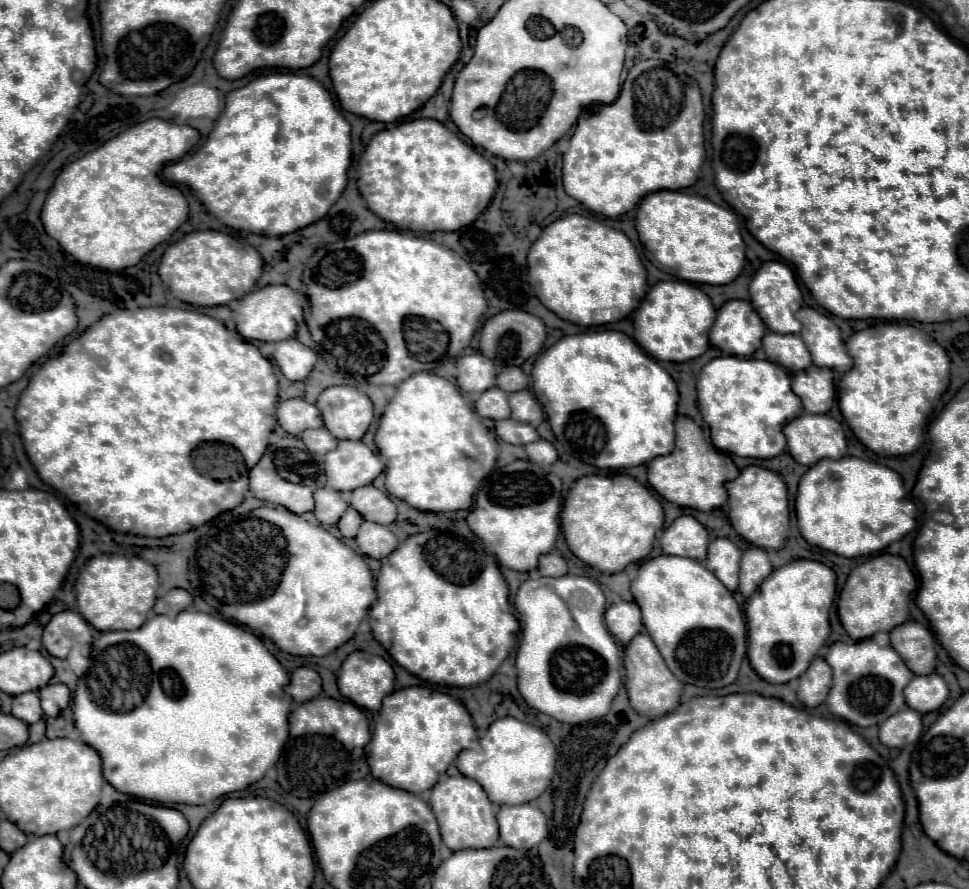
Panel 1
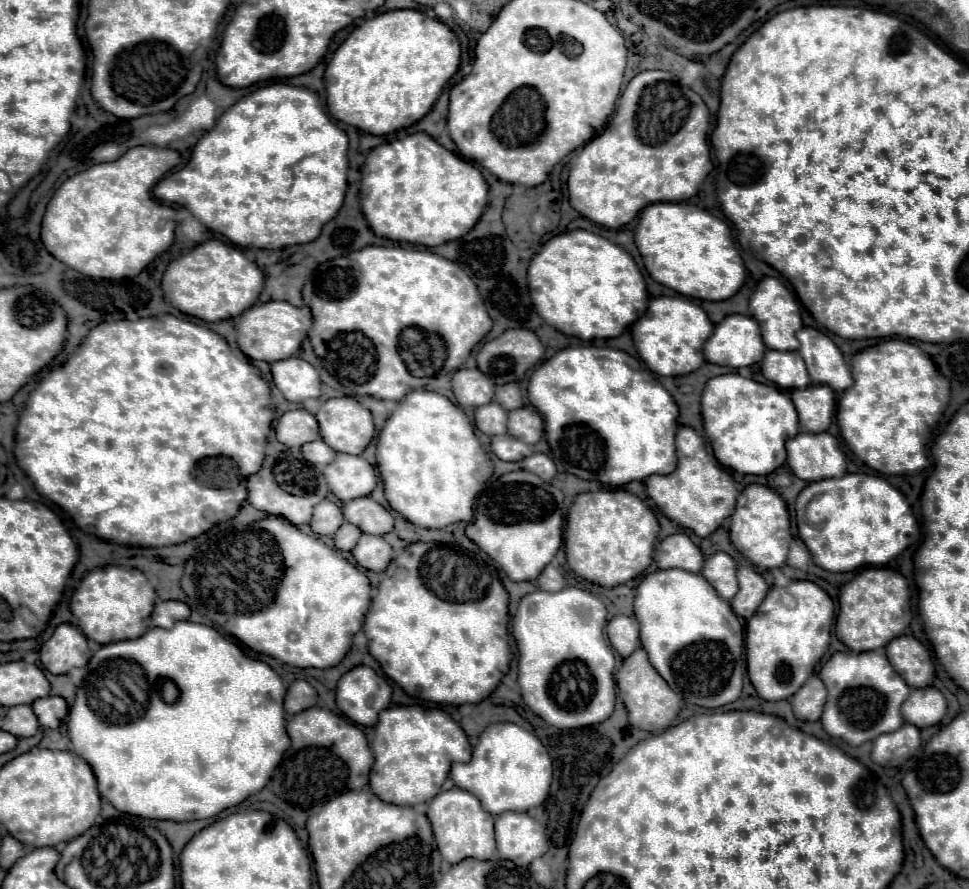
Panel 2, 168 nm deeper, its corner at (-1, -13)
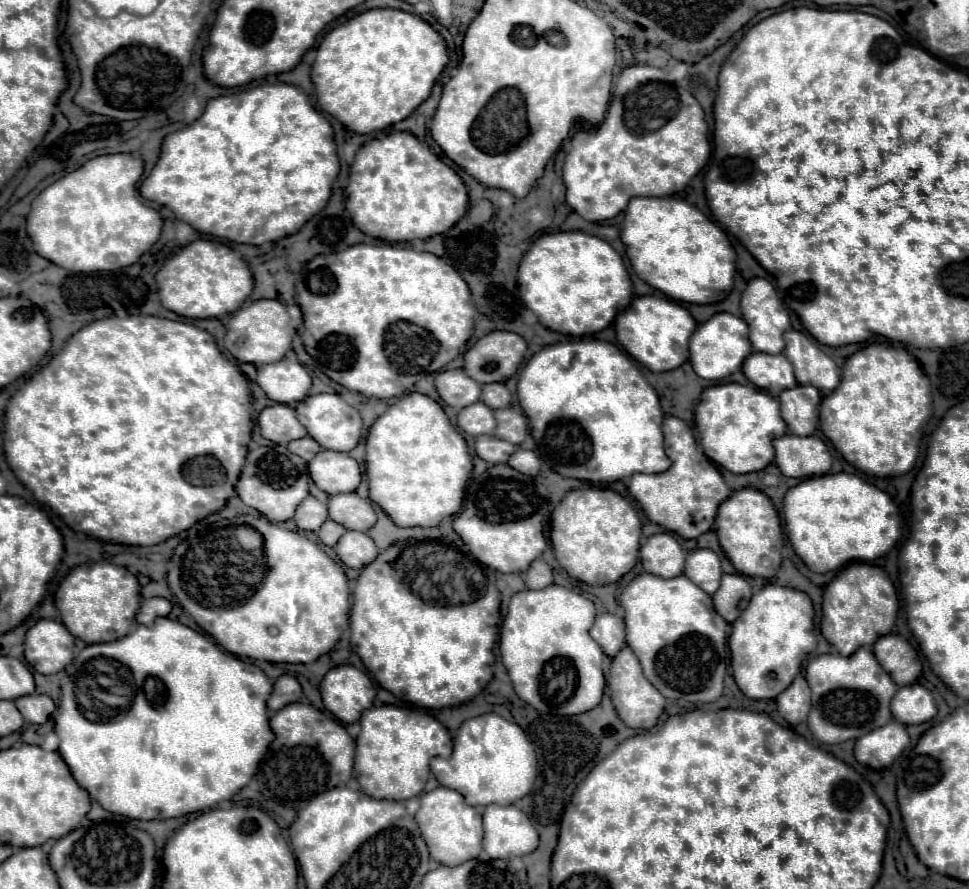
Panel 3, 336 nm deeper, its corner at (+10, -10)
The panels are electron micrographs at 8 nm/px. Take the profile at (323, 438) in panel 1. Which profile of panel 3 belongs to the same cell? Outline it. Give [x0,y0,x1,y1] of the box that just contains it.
[288,437,322,461]

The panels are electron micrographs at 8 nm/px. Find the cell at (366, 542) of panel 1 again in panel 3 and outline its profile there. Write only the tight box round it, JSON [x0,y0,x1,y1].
[334,531,378,569]

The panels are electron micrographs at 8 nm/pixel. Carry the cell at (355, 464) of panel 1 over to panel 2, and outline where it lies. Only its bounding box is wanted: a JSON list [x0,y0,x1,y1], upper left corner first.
[323,454,377,502]

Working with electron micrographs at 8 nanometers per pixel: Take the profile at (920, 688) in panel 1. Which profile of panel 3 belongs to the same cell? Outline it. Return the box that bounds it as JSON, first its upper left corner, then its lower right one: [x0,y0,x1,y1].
[890,685,936,725]

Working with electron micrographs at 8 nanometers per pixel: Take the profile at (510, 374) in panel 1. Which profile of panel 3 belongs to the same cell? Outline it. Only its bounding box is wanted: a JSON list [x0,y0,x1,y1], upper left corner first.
[480,383,510,409]

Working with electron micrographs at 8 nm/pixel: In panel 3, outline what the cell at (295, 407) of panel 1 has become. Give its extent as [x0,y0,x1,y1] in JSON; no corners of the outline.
[258,405,308,445]

